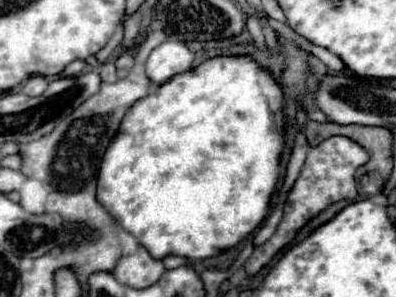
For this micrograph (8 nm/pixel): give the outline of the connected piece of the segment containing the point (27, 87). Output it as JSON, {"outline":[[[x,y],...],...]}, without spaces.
{"outline":[[[35,75],[35,77],[29,77],[25,83],[23,83],[23,93],[25,95],[33,95],[33,97],[37,97],[37,95],[41,95],[43,91],[45,91],[45,87],[47,87],[47,79],[45,77],[41,77],[41,75]]]}

